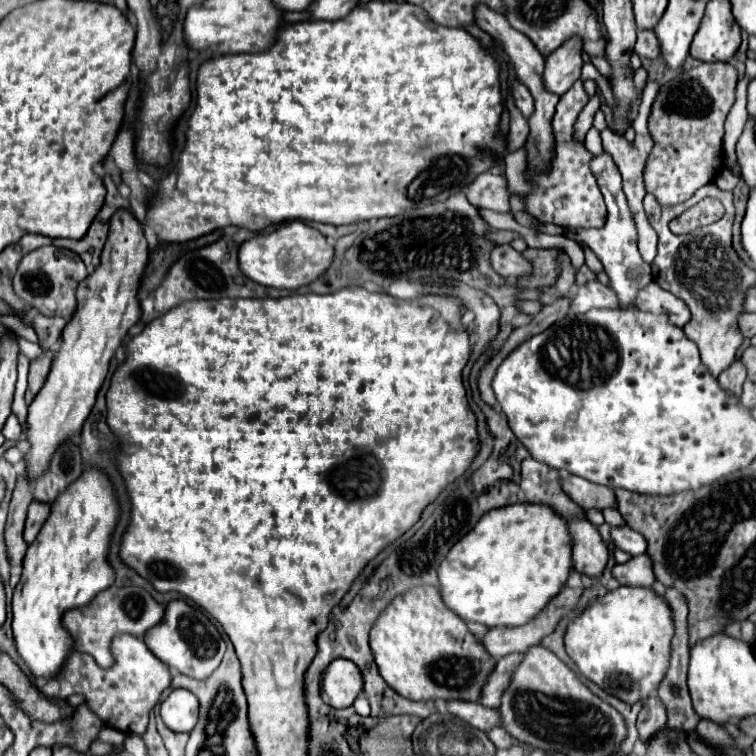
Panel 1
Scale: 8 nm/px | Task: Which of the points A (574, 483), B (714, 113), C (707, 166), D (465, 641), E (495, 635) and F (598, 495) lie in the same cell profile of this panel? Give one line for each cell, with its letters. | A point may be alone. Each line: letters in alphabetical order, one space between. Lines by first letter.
A F
B C
D
E

